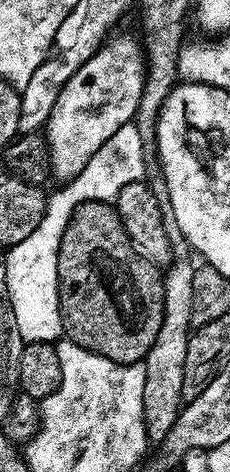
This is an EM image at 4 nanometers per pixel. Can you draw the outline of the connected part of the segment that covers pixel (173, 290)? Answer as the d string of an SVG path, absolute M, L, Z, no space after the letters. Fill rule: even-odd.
M173 261L163 275L164 280L164 315L162 328L158 328L158 340L144 357L146 388L144 389L144 423L148 437L163 440L174 428L174 420L180 415L182 403L182 378L186 376L186 354L188 340L193 333L192 305L194 304L194 276L196 266L193 263Z

